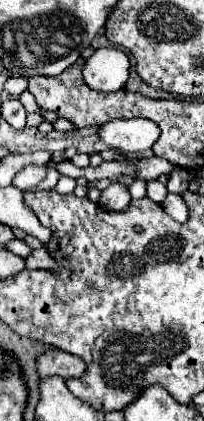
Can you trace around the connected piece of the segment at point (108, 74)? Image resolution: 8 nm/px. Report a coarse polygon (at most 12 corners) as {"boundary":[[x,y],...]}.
{"boundary":[[98,48],[84,64],[84,82],[118,92],[130,62],[118,48]]}

